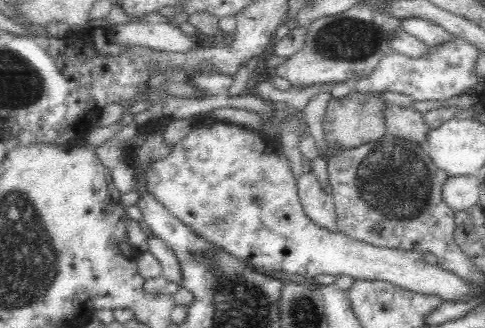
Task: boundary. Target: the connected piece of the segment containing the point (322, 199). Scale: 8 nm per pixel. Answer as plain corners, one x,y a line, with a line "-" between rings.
313,172
299,176
296,186
305,216
324,229
337,231
337,217
331,191
320,187

